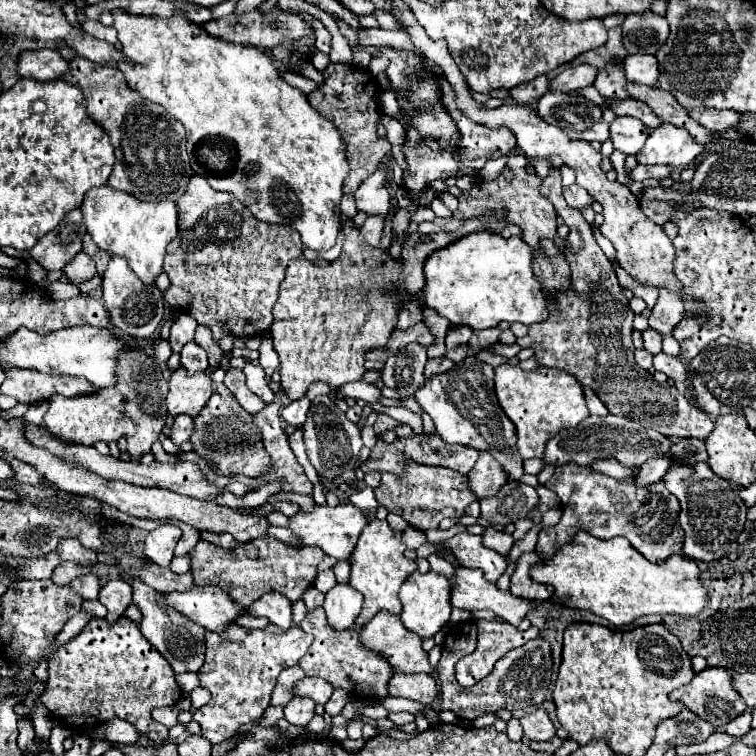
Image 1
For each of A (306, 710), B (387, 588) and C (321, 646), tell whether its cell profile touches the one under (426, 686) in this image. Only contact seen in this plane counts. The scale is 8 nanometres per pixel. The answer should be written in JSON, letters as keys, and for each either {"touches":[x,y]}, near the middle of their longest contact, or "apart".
{"A":"apart","B":"apart","C":{"touches":[388,684]}}

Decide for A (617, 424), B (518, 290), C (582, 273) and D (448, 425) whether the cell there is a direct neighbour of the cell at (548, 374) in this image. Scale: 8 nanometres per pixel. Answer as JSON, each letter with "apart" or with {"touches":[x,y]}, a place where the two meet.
{"A":{"touches":[559,431]},"B":"apart","C":{"touches":[566,371]},"D":{"touches":[506,415]}}

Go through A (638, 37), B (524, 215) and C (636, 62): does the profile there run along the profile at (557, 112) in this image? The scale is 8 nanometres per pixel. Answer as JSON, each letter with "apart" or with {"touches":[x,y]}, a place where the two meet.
{"A":"apart","B":"apart","C":"apart"}

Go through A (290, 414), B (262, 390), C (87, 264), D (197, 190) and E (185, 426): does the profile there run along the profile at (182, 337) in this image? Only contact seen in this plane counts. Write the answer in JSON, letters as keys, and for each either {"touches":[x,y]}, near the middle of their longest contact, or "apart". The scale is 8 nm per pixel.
{"A":"apart","B":"apart","C":"apart","D":{"touches":[191,315]},"E":"apart"}

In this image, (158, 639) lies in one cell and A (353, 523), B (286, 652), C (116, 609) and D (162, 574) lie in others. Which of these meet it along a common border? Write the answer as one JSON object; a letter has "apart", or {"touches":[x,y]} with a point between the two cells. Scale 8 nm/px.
{"A":"apart","B":{"touches":[204,652]},"C":{"touches":[131,590]},"D":{"touches":[147,584]}}

